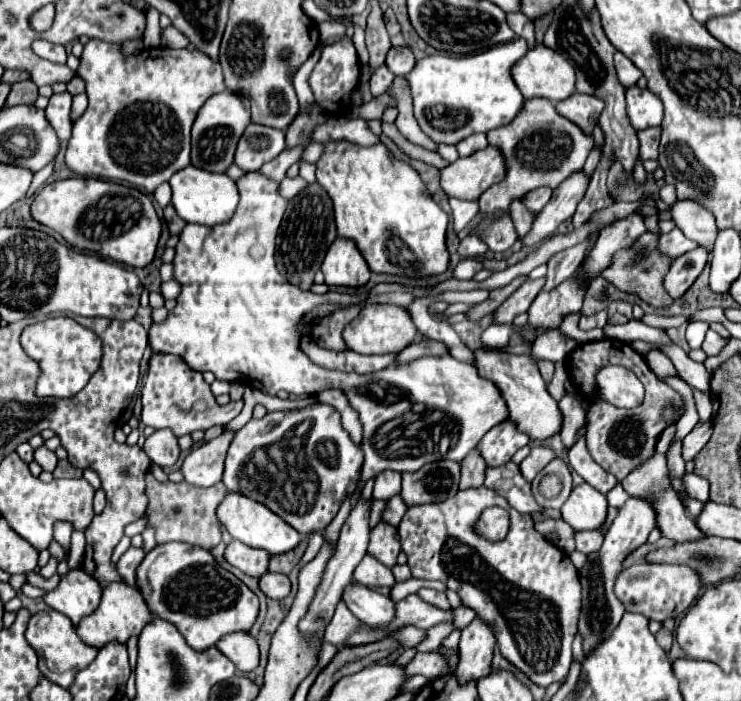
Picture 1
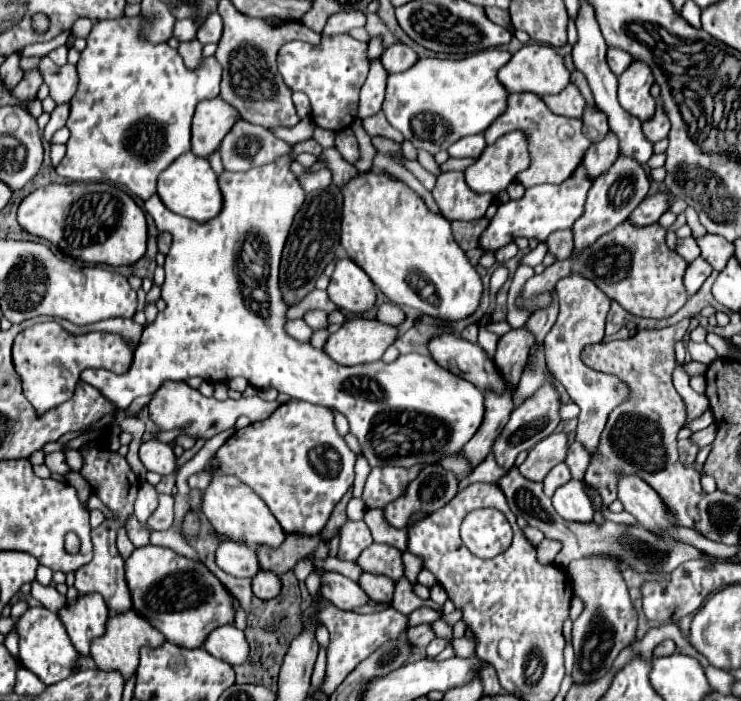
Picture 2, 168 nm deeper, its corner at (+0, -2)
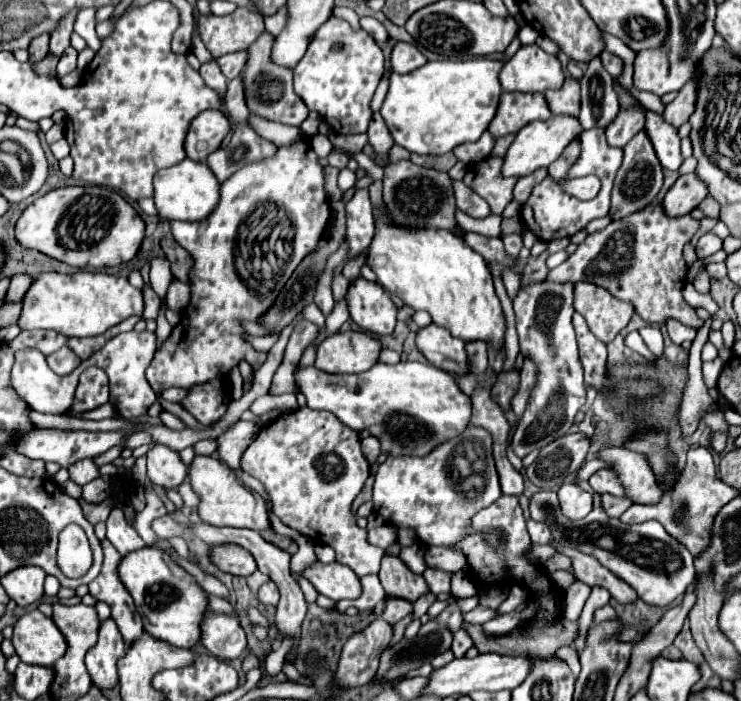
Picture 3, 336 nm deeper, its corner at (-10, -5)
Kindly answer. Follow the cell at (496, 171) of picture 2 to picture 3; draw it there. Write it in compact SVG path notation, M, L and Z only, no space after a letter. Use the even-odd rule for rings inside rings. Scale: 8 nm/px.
M552 115L548 121L534 121L528 123L526 127L522 127L512 145L508 147L506 155L504 155L504 165L502 165L502 177L526 177L530 173L534 173L536 169L546 169L550 163L554 163L560 153L564 151L564 147L576 139L582 133L582 125L578 123L576 117L568 117L568 115Z

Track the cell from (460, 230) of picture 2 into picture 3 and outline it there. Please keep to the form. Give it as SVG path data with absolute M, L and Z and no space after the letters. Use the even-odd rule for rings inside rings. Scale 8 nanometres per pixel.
M512 217L512 219L502 219L502 237L510 235L510 233L522 233L522 219L520 217Z

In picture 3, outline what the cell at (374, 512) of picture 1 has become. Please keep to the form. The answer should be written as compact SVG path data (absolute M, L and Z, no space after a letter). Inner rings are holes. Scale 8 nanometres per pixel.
M302 407L298 411L282 413L276 421L260 429L260 433L254 437L250 447L244 451L240 459L240 467L264 485L272 501L272 513L284 525L308 535L314 543L330 545L336 551L336 561L348 565L358 577L368 573L378 573L384 551L368 541L368 529L358 527L356 517L350 513L352 501L356 499L364 481L370 475L370 465L360 451L360 437L354 429L340 423L328 411L312 411L308 407Z

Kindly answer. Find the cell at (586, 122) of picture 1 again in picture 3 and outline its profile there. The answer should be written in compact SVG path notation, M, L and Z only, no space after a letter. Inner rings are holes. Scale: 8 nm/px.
M572 75L566 77L566 83L562 89L546 91L544 97L554 115L578 117L578 113L580 113L580 83Z

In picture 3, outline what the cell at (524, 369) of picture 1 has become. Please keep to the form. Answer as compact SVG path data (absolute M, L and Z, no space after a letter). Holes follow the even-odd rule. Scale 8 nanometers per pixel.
M430 323L428 327L420 329L416 335L416 345L432 365L440 367L446 373L464 377L470 371L466 343L452 337L444 327Z

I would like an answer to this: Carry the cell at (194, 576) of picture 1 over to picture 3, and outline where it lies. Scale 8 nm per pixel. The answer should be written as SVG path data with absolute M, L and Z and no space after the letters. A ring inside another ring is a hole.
M158 547L132 551L122 559L118 575L134 599L136 611L144 617L146 633L182 649L192 649L200 643L200 623L208 609L208 593L166 551Z

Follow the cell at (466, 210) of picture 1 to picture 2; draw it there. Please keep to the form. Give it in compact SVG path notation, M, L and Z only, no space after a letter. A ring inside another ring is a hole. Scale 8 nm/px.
M444 172L432 194L446 220L478 220L492 204L492 194L476 194L468 188L464 172Z

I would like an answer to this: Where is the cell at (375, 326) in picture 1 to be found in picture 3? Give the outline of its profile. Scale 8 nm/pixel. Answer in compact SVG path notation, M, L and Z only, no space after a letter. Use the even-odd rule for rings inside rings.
M340 331L318 345L316 367L328 373L364 373L378 363L382 343L364 331Z

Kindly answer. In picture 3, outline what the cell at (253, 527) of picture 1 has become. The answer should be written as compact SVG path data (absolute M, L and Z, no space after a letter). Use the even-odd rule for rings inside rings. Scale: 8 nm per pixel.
M196 455L188 473L190 473L190 485L200 495L198 513L204 523L210 523L216 527L224 527L224 525L244 527L244 529L252 529L258 533L272 531L270 511L268 511L266 501L256 491L246 489L220 459Z

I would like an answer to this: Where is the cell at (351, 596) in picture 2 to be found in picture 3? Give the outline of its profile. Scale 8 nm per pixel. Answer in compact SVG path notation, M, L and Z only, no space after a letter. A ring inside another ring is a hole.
M336 561L328 563L328 565L314 563L302 575L316 587L318 593L322 593L334 601L342 601L342 599L354 601L362 595L358 575L354 575L354 571L350 571L350 567L342 567Z

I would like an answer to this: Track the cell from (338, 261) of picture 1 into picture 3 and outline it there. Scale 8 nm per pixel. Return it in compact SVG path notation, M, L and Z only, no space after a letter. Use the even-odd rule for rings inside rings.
M358 277L350 283L346 293L350 319L366 333L376 337L390 335L396 325L396 305L390 295L376 283Z

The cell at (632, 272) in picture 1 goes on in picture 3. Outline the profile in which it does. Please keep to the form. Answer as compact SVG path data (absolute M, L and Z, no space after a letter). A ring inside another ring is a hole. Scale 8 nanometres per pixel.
M660 203L650 205L622 221L612 221L606 229L596 231L578 245L562 265L548 273L552 283L578 283L588 281L608 289L616 299L634 305L636 313L646 323L664 323L676 319L694 329L702 327L696 311L684 301L682 289L686 283L686 263L682 259L682 247L692 239L698 229L698 221L690 215L670 219L664 215Z

